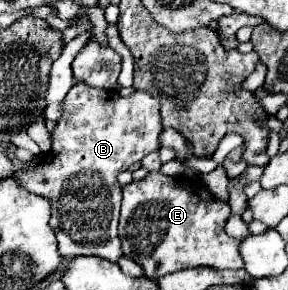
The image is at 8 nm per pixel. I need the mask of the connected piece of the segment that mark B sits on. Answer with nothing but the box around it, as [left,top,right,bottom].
[16,83,160,263]

